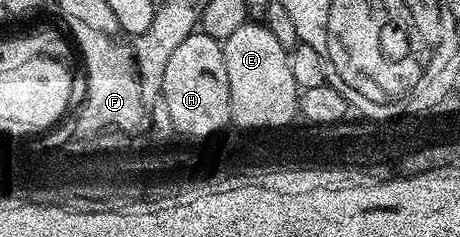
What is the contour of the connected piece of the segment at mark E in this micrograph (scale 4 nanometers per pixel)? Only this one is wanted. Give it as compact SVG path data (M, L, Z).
M248 23L237 27L237 31L233 31L233 35L229 35L226 41L222 42L223 54L225 55L225 71L229 75L229 95L231 96L231 120L237 126L240 125L240 130L243 131L270 131L282 130L284 127L290 126L291 120L296 120L299 111L299 94L301 90L297 87L297 83L293 83L293 71L289 71L289 63L287 62L289 53L288 50L281 43L277 43L277 35L273 35L273 31L267 29L266 24Z

